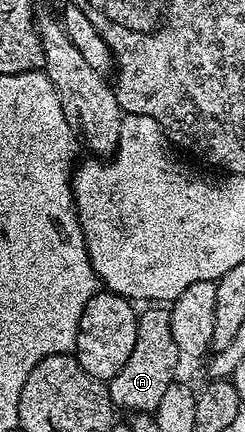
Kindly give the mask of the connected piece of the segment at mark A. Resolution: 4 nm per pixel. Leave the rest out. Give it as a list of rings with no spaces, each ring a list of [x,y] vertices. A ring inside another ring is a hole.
[[[147,306],[138,313],[137,343],[133,345],[133,354],[129,354],[129,362],[117,370],[117,374],[109,382],[111,403],[116,409],[127,408],[128,413],[149,412],[154,414],[157,406],[161,406],[161,398],[171,384],[176,383],[175,371],[179,368],[181,353],[177,342],[173,342],[173,326],[171,313],[163,306]]]

